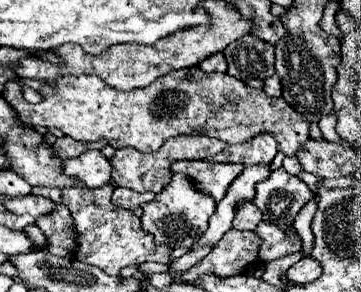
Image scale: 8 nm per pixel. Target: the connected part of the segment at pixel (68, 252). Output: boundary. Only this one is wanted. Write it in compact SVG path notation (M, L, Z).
M59 204L57 210L51 216L41 216L35 224L43 230L43 234L47 238L47 244L49 244L47 250L51 254L69 256L69 258L75 256L77 232L75 232L71 214L63 204Z

